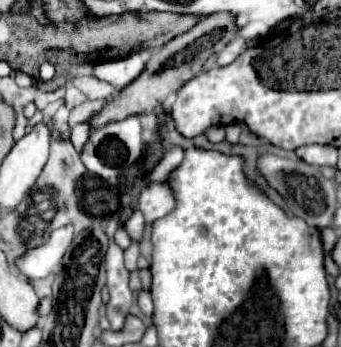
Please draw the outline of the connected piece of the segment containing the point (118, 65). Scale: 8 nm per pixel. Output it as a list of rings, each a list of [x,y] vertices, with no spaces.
[[[132,52],[126,58],[88,64],[88,68],[94,78],[110,82],[114,88],[124,88],[126,84],[130,84],[130,80],[134,80],[134,76],[138,76],[138,72],[142,72],[142,64],[144,58],[138,52]]]

